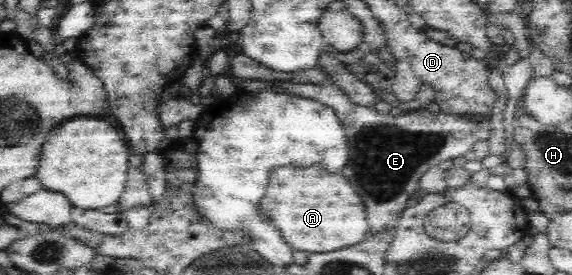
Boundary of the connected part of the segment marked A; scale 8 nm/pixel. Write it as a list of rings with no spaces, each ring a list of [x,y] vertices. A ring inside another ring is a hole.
[[[321,165],[313,167],[275,167],[269,175],[265,199],[259,205],[285,241],[297,251],[329,253],[366,239],[369,231],[365,205],[343,175],[325,173]]]

